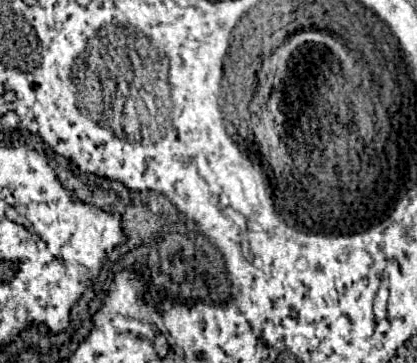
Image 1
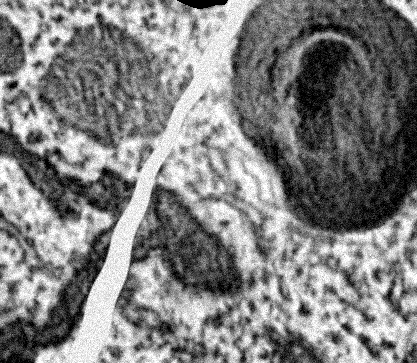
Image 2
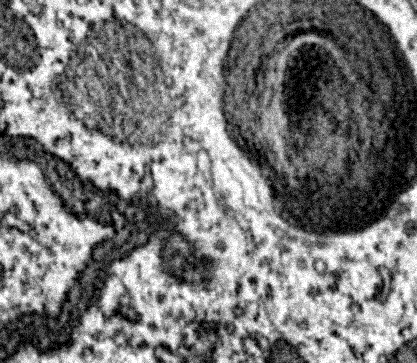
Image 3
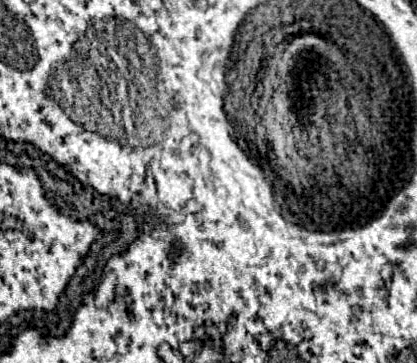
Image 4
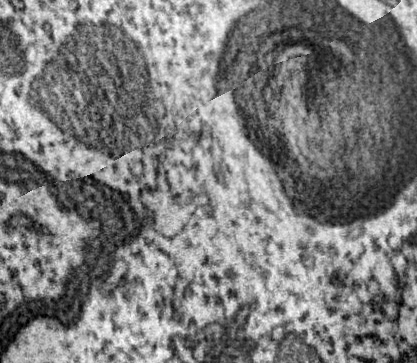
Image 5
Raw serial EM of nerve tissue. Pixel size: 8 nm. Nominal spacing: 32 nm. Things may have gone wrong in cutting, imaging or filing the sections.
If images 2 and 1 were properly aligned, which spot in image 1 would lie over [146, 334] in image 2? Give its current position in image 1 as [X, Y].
[126, 335]

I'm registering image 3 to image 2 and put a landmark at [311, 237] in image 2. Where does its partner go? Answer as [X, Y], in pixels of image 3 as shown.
[299, 242]

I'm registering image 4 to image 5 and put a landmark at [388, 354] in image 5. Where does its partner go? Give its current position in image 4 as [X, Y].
[377, 361]

